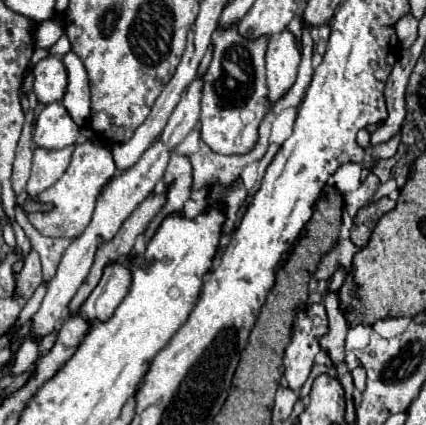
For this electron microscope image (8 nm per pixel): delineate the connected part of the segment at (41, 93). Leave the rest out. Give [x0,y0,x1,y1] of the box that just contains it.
[34,57,68,105]

